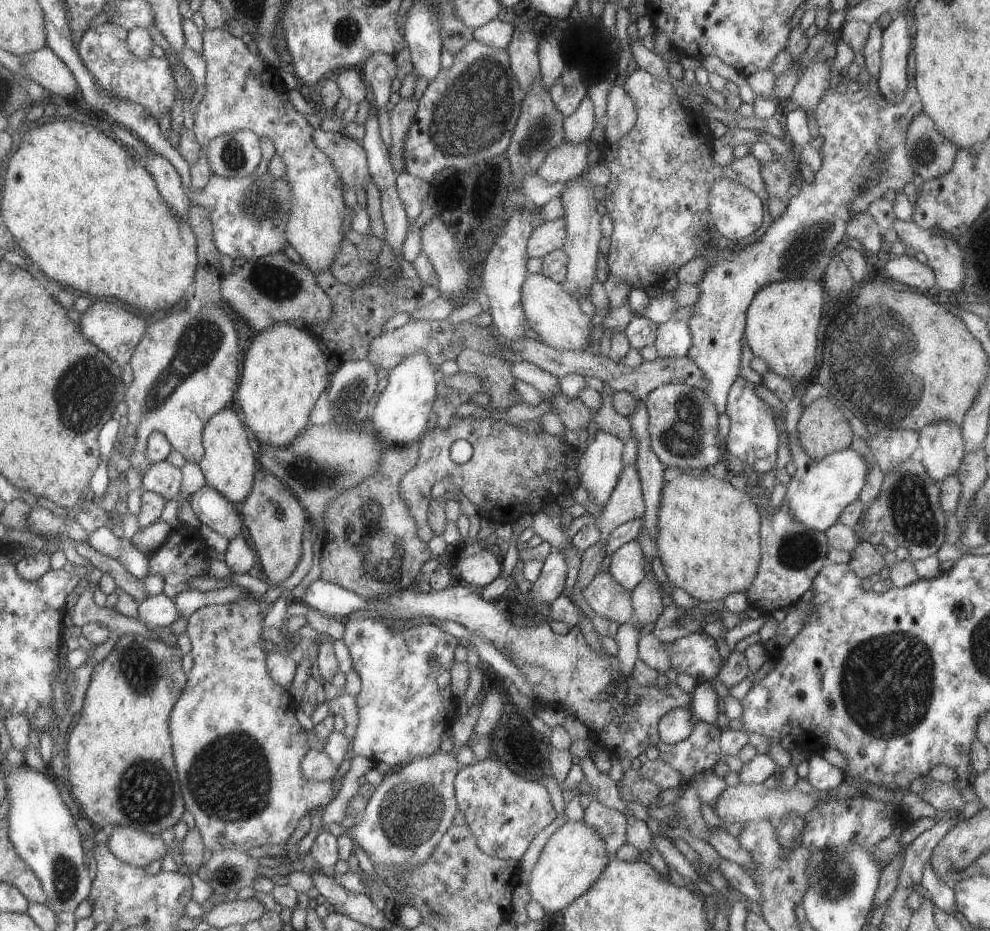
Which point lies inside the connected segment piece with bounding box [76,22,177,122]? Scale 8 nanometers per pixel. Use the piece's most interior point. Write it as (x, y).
(104, 50)

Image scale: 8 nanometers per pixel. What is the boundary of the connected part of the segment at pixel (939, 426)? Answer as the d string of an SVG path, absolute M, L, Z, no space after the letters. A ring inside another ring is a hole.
M948 419L928 423L919 432L919 444L929 477L939 484L947 476L957 474L967 453L961 427Z

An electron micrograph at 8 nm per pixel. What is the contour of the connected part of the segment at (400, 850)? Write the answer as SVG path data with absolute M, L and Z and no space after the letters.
M440 748L429 755L418 755L385 775L368 800L357 826L343 830L340 823L330 823L325 830L335 837L342 833L350 838L353 836L373 863L395 869L421 865L432 854L458 812L454 779L460 767L454 753L442 752Z

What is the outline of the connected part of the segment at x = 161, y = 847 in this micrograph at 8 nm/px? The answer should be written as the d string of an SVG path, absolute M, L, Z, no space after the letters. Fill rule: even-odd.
M132 827L108 829L109 849L120 861L144 868L151 862L167 859L168 848L160 835L151 835Z

